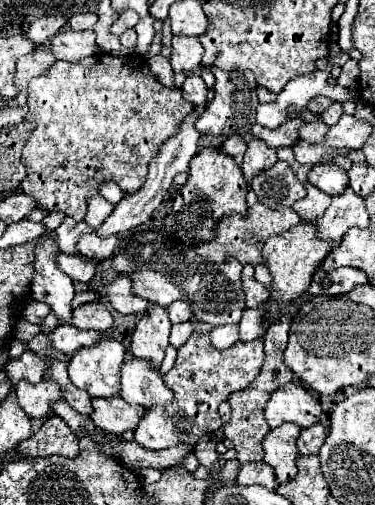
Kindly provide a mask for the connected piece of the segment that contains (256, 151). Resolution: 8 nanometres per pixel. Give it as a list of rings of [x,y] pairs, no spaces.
[[[252,137],[248,141],[248,149],[244,153],[244,163],[242,163],[244,179],[246,181],[254,179],[260,171],[274,167],[276,161],[278,161],[276,159],[276,151],[272,147],[268,147],[268,145],[264,145],[264,141]]]

